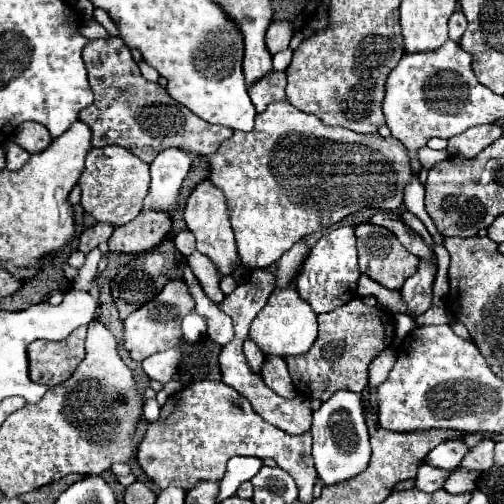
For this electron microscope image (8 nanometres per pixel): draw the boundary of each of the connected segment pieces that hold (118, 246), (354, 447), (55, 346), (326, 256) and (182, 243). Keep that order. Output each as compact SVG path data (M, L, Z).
M142 212L132 222L114 228L114 234L108 240L110 252L126 252L126 254L142 254L152 250L162 238L168 234L172 220L162 212Z
M340 390L332 394L328 402L324 402L314 412L312 422L312 438L314 438L314 464L320 480L330 486L354 478L360 474L370 460L370 444L368 444L368 430L364 424L364 410L360 394L350 390Z
M80 326L66 340L32 342L32 346L28 346L32 382L44 384L44 386L56 386L66 378L70 378L78 362L86 354L84 338L86 338L86 326Z
M340 226L322 236L310 250L308 260L304 262L298 278L296 278L296 290L300 298L304 298L314 314L332 312L334 308L350 302L356 298L356 282L360 278L358 270L358 258L356 258L356 236L352 226Z
M182 230L180 234L176 234L174 238L174 244L184 256L188 256L196 246L194 246L194 234L192 232L188 232L188 230Z

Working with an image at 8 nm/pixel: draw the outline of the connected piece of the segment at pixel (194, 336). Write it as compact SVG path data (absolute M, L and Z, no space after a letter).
M196 310L194 312L190 312L190 314L186 314L184 316L184 320L182 320L182 340L186 340L186 342L198 342L198 338L200 336L204 336L206 334L206 318L204 316L200 316Z

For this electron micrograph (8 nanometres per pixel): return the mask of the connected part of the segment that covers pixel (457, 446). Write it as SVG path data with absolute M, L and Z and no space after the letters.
M452 438L452 440L444 440L442 444L438 444L434 450L428 452L426 462L434 468L444 468L444 470L452 470L452 466L460 466L464 454L468 454L470 446L466 446L464 438Z

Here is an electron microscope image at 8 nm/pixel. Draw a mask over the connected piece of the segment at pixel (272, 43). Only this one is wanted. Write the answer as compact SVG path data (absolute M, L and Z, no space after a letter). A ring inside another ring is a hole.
M272 22L266 32L266 48L270 54L276 54L278 50L288 48L288 42L292 38L292 22Z

